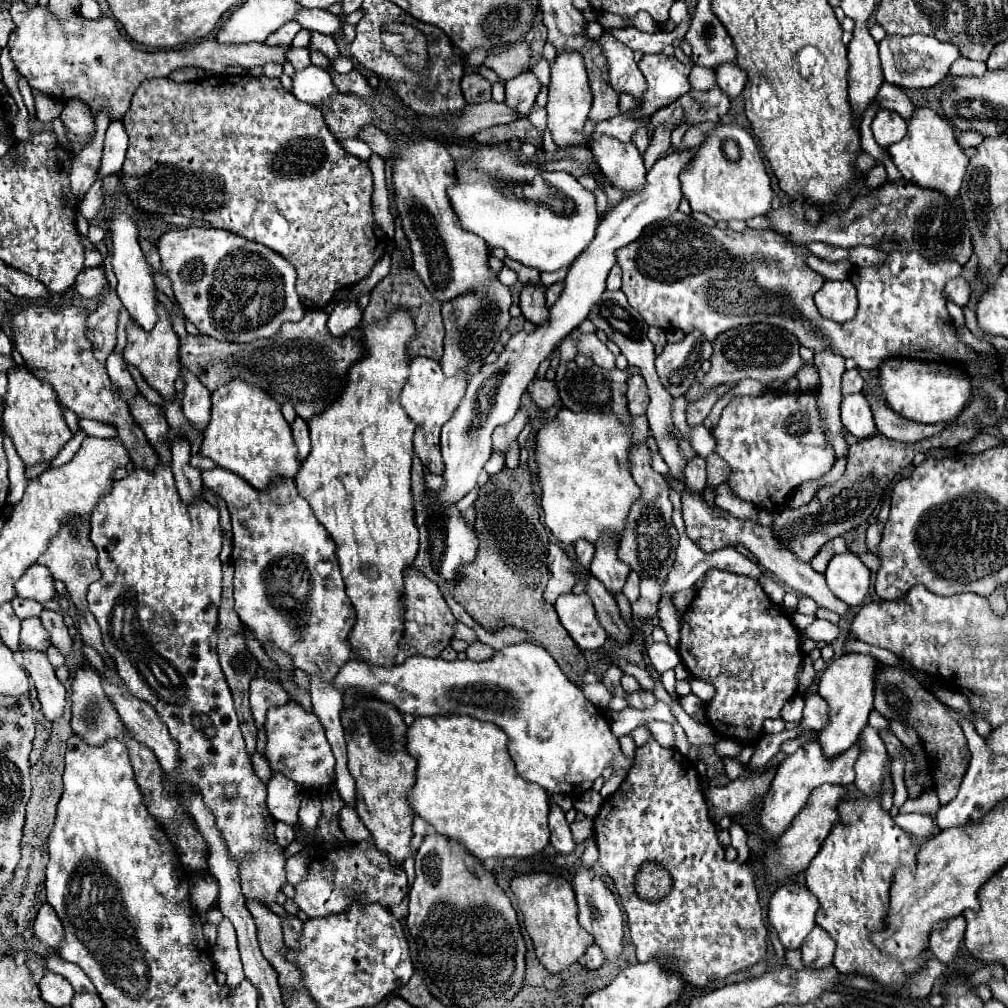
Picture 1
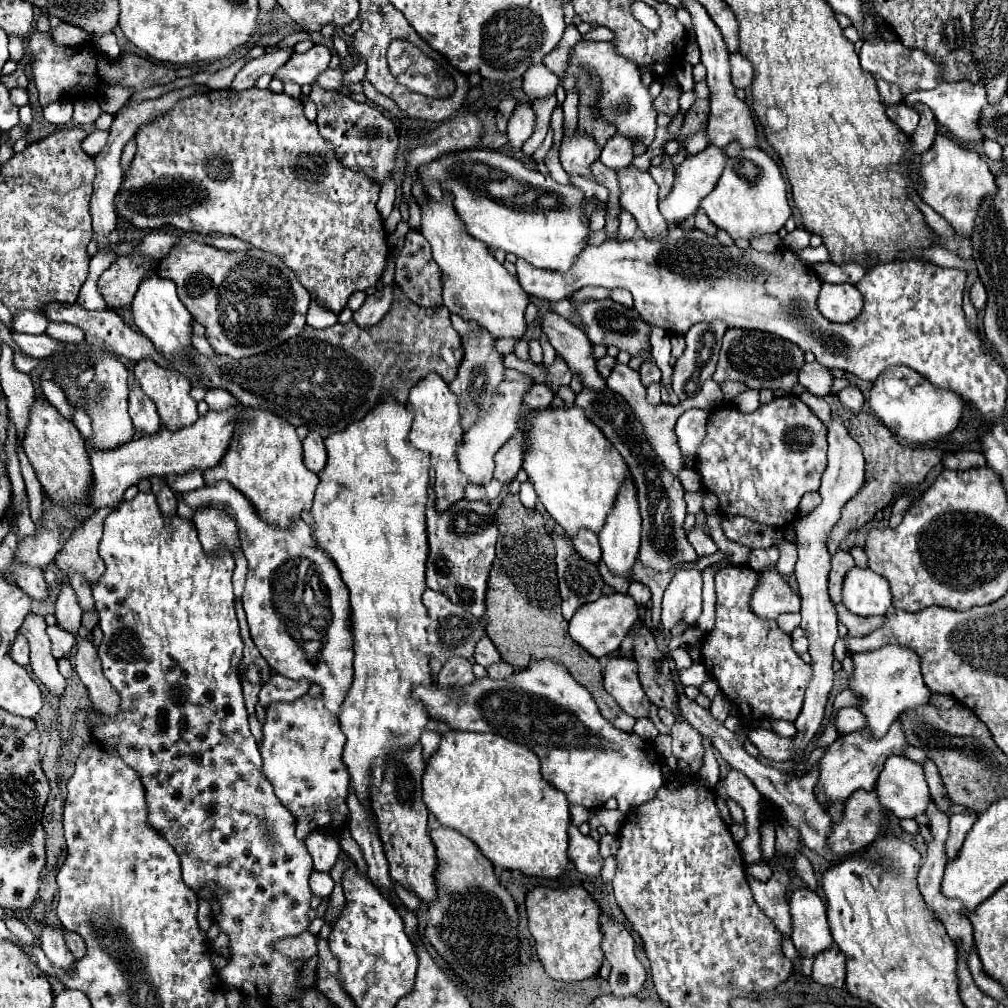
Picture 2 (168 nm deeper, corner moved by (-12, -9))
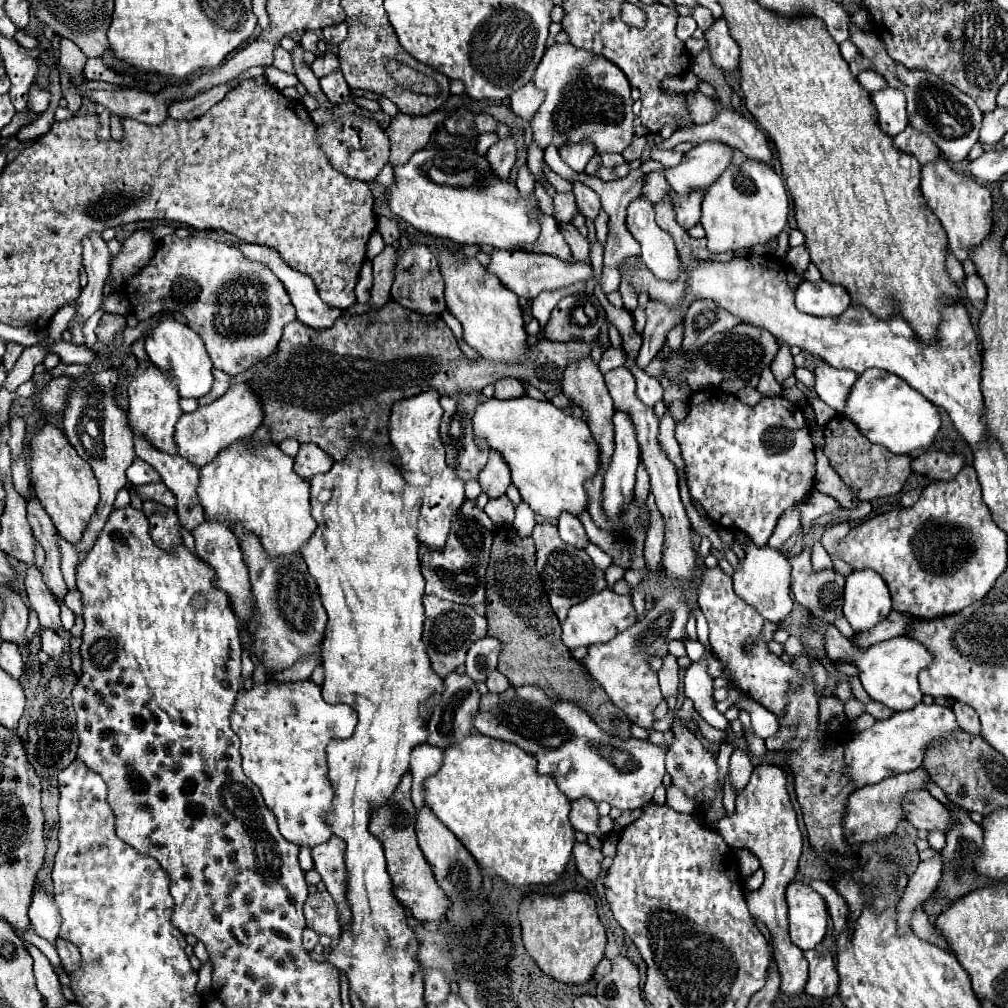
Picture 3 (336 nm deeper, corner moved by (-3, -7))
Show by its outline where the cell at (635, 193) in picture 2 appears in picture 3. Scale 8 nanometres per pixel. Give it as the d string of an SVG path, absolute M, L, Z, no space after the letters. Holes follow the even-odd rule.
M644 196L630 202L626 226L640 242L640 258L654 272L654 276L660 280L676 280L680 274L680 262L674 240L656 224L652 204Z

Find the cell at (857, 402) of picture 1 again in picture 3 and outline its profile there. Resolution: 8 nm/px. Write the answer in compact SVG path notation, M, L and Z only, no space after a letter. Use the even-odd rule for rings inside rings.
M826 362L816 364L816 394L820 400L824 400L830 408L834 408L838 414L844 412L844 404L848 400L848 394L858 380L858 374L852 370L838 370L832 368Z

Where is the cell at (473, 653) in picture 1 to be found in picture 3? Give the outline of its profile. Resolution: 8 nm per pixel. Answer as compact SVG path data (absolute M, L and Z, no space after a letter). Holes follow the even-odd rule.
M496 670L496 672L492 672L492 676L488 676L486 686L488 686L488 690L490 690L490 692L500 694L500 692L504 692L504 690L510 686L510 682L506 680L506 676L504 676L504 674L500 674L500 672Z

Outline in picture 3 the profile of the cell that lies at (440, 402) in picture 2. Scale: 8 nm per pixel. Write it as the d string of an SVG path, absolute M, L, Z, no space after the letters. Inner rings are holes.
M430 388L420 396L398 400L390 416L390 444L398 450L400 470L406 482L422 490L422 508L418 518L418 540L430 548L442 548L450 532L450 520L464 502L464 482L456 476L456 468L448 468L446 452L440 440L440 416L444 410L438 402L438 392Z

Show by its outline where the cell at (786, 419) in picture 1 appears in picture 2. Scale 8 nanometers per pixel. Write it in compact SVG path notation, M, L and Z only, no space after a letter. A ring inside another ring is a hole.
M793 394L761 404L755 412L743 414L733 404L725 402L709 416L707 436L697 448L695 468L701 476L701 484L707 492L715 492L719 498L719 514L741 514L755 522L785 528L797 518L797 506L805 492L819 490L821 476L827 466L827 430L821 420Z

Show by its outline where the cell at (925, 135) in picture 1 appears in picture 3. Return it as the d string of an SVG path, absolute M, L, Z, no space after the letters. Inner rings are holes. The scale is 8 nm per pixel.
M938 156L934 162L928 162L922 166L920 188L928 208L938 216L938 220L942 222L948 234L950 250L960 262L964 262L968 258L970 246L978 246L990 234L990 224L992 224L990 190L978 180L972 180L972 176L952 170L948 160L944 160L944 156Z

